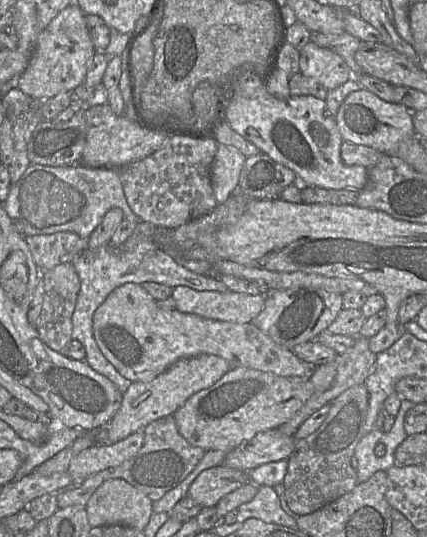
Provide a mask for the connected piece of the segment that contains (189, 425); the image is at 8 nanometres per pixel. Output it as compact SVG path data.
M232 367L212 386L193 394L174 414L179 433L205 451L229 452L257 433L288 422L314 391L310 378L285 377L246 367Z

